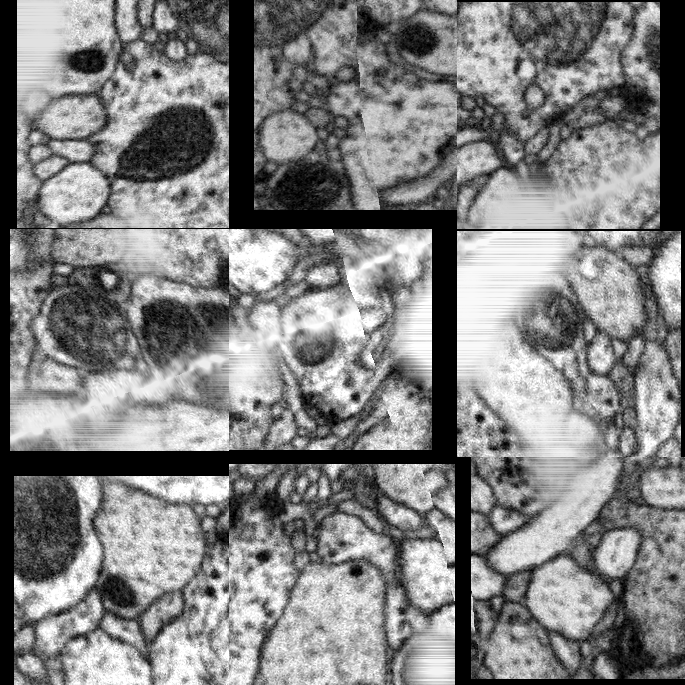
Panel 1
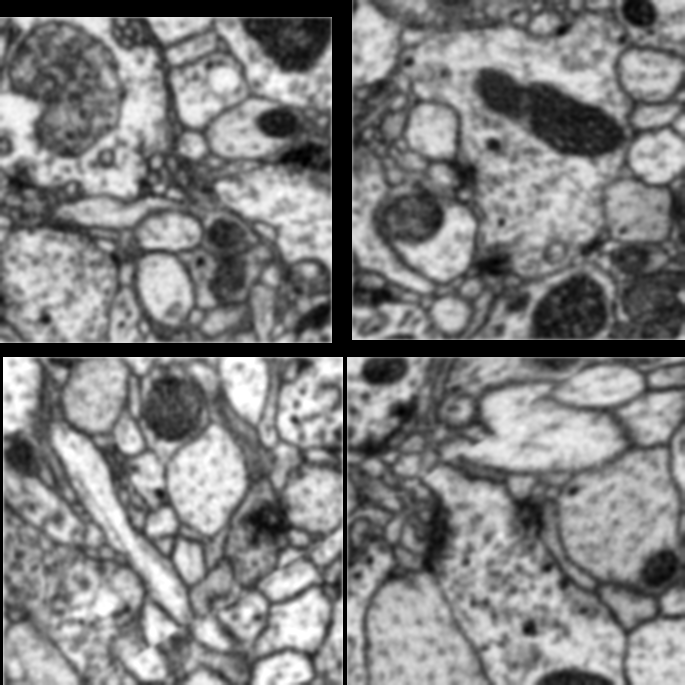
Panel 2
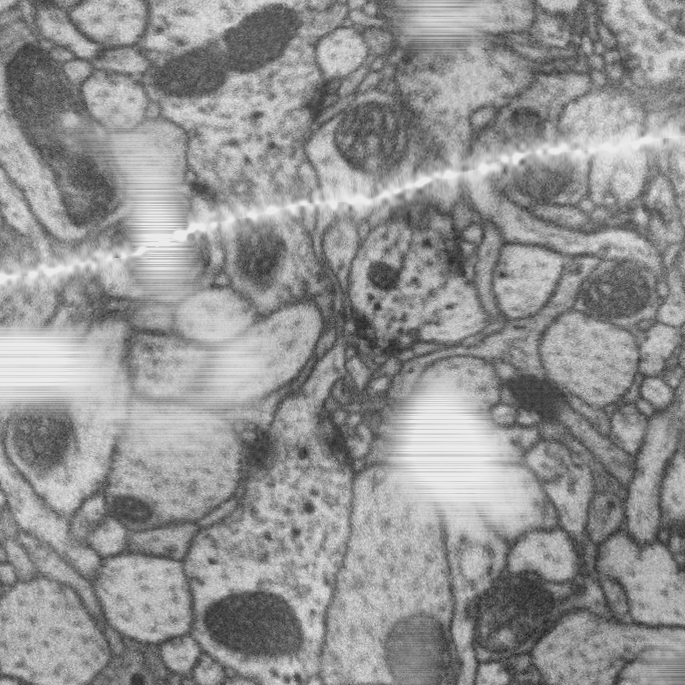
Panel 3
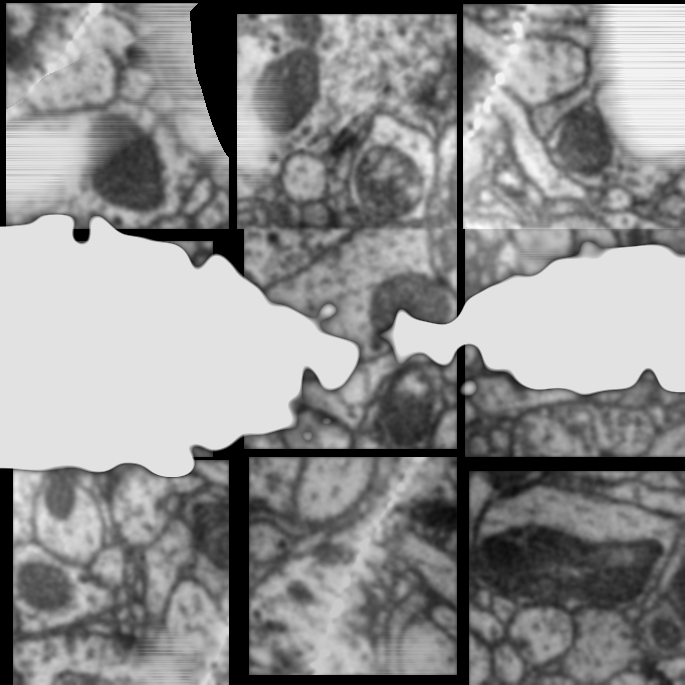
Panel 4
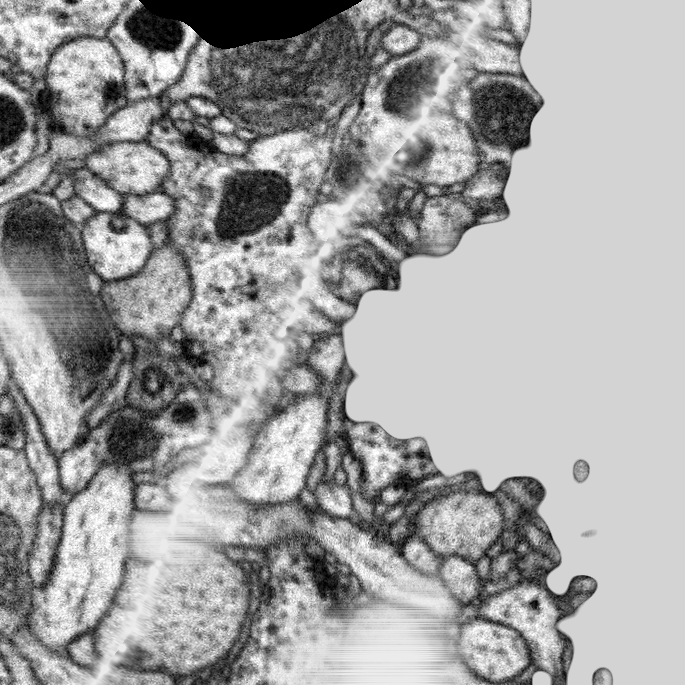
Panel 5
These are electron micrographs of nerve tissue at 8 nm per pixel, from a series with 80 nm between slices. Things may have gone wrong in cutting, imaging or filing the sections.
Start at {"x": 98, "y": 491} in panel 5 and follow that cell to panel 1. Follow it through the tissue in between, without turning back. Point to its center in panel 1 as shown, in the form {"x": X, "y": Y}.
{"x": 40, "y": 504}

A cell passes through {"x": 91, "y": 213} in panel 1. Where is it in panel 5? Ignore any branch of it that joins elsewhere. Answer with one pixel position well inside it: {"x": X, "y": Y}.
{"x": 117, "y": 245}

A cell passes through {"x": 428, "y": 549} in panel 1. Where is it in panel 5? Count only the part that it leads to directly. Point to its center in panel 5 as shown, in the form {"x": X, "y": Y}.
{"x": 495, "y": 652}

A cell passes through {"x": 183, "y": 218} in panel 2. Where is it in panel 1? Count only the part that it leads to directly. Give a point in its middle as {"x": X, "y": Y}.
{"x": 472, "y": 161}

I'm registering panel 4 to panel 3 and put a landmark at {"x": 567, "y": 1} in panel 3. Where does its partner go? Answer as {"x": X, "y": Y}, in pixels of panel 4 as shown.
{"x": 78, "y": 605}

